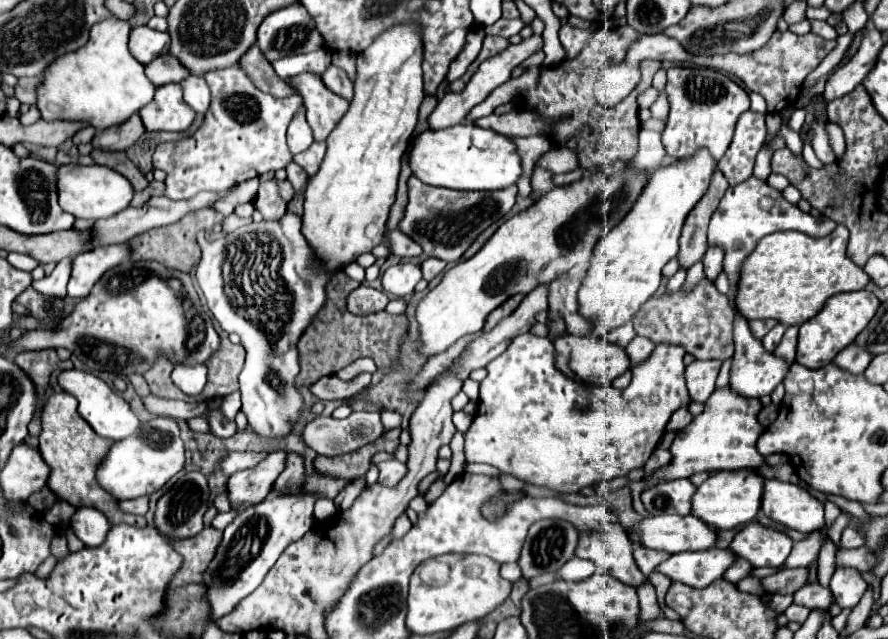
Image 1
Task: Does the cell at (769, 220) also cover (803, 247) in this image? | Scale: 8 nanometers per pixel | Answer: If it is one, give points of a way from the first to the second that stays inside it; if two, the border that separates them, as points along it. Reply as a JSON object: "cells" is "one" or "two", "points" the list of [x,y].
{"cells":"two","points":[[740,267],[745,258],[755,250],[757,244],[768,235],[779,232],[799,231],[814,239],[826,238],[835,231],[838,224]]}

